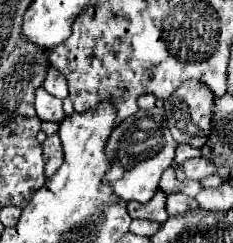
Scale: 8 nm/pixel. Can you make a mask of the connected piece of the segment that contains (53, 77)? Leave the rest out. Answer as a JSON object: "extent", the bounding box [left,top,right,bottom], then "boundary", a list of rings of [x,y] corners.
{"extent":[43,67,69,99],"boundary":[[[53,67],[47,69],[47,75],[45,75],[45,81],[43,81],[43,89],[47,93],[51,93],[53,97],[59,97],[59,99],[65,99],[69,95],[67,91],[67,81],[63,79],[63,75],[59,75],[59,71],[55,71]]]}

